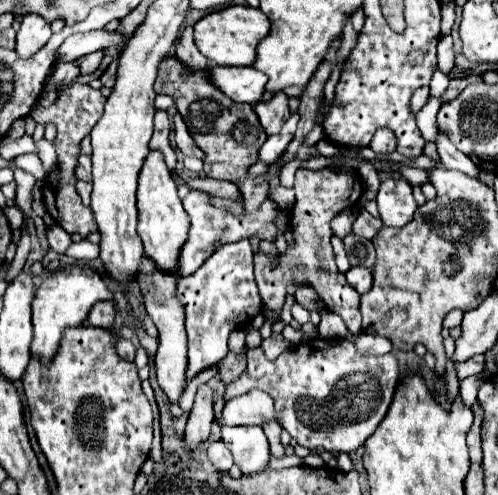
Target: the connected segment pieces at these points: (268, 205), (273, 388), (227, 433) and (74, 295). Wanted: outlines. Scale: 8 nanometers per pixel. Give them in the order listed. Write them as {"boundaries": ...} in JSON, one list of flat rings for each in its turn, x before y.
{"boundaries":[[[191,190,185,198,183,198,183,208,191,218,191,226,189,226,189,236,185,240,185,244,181,246,179,252,179,276,189,276,193,274,213,252,217,246,239,240,239,238,249,238,253,234,257,234,259,238,267,238,267,240,275,240,277,228,273,224,275,220,275,208,273,202,267,200,259,212,255,214,245,214,245,216,233,216,231,212,221,212,215,206,209,204,209,198,199,192,199,190]],[[315,338,299,346,291,346,277,360,267,360,261,348,247,350,247,370,227,386,223,398,227,402,229,398,235,398,235,396,247,394,253,388,259,388,275,400,277,422,297,440,299,446,305,446,309,450,321,446,329,452,353,452,359,446,363,446,363,442,375,432,375,428,387,414,397,382,399,382,399,368,397,368,395,356,391,354,359,356,355,352,353,342,349,340]],[[257,426,223,428,221,440,231,450,235,464,241,468,245,476,253,476,267,470,271,452,263,428]],[[69,266,69,270,59,270,55,276,43,280,33,298,33,328,35,336,31,342,31,356,41,364,49,364,59,350,59,342,67,328,79,328,85,324,89,310,95,302,111,300,113,294,107,290,103,280,89,266]]]}

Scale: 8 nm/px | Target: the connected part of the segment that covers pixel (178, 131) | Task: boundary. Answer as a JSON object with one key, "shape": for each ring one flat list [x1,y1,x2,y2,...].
{"shape":[[175,114,175,144,177,150,183,156,195,156,195,158,203,158,203,152,197,148,197,144,193,142,193,138,187,132,187,126,183,122,183,118,179,114]]}

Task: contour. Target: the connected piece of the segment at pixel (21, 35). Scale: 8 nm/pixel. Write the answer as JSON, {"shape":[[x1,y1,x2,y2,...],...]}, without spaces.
{"shape":[[37,14,23,16,21,28,17,32,15,52,19,58,25,60,25,58,33,56,37,50,41,50,49,38,51,38,51,28,41,16,37,16]]}

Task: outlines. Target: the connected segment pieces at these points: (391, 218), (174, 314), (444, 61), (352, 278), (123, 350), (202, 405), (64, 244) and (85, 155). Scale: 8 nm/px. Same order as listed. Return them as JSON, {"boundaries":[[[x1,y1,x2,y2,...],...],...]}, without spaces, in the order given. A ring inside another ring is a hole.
{"boundaries":[[[405,178,381,180,376,202,385,226,403,228,413,220,417,204,413,200,413,188]],[[143,256,141,264,141,280,137,280,141,286,143,302,147,308,147,314,153,318,157,330,159,330,159,348,155,354,155,368,157,368,157,382,169,396,173,404,179,404,183,390,185,390,185,370,187,370,187,336,185,336,185,314,181,312,181,304,177,304,175,298,175,286,177,278,171,272,165,272,157,268,157,264]],[[450,35,442,36,437,46,438,69,449,73,454,66,455,55,452,50,453,40]],[[353,266,347,274,347,282,359,292,359,294,365,294,369,288,371,288,371,270,369,268,361,268,361,266]],[[117,336,117,342,115,342,117,346,117,354,121,356,121,358,125,358,125,360,133,360,135,358,135,346,127,340,127,338,123,338,123,336]],[[201,384,185,426,187,448,195,448,199,442,207,440,211,424,213,424,213,388,209,384]],[[53,224,51,230,47,230,47,240,51,250,55,250,57,254,65,254,67,248,71,246,71,236,59,224]],[[85,136,85,140,81,142,81,156,75,166,75,176,91,182,91,136]]]}

